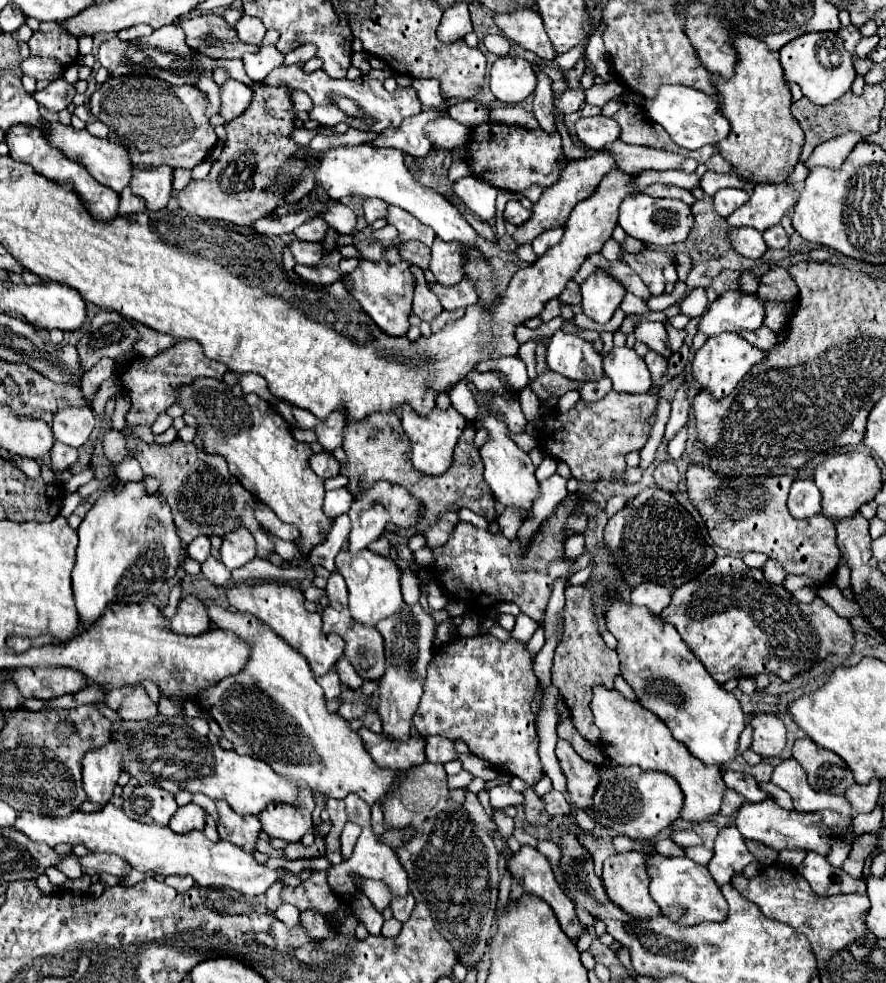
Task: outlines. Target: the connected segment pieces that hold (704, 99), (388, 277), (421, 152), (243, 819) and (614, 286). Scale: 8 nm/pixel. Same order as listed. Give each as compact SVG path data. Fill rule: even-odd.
M661 85L657 95L643 103L643 109L655 123L665 127L665 131L679 147L685 149L699 149L707 143L715 145L721 139L725 139L731 129L729 121L723 115L719 115L719 107L713 97L685 85Z
M389 247L385 257L379 263L361 259L359 267L347 275L353 281L351 295L361 303L365 313L379 325L387 335L405 335L409 329L409 305L413 301L415 281L409 271L409 263L403 261L395 247Z
M427 109L421 115L415 115L413 119L405 119L401 127L379 133L373 145L375 147L395 147L395 149L411 153L413 157L425 157L433 149L431 141L427 139L425 125L443 115L447 115L447 109Z
M223 799L215 801L217 813L219 813L219 823L217 831L219 837L231 843L237 843L239 847L249 847L249 851L255 851L255 841L261 831L261 823L255 815L239 815L235 813L229 803Z
M605 273L591 275L581 285L581 293L583 313L601 325L605 325L613 317L615 309L625 297L625 289L615 279L609 279Z

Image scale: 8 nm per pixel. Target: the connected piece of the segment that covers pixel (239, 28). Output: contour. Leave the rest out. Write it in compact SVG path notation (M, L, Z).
M243 15L237 25L235 25L235 31L239 35L239 39L243 43L261 43L263 35L265 35L265 25L261 23L261 19L255 19L255 17L247 17Z

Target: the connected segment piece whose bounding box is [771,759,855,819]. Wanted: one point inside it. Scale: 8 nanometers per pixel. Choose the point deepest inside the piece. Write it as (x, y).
(789, 775)

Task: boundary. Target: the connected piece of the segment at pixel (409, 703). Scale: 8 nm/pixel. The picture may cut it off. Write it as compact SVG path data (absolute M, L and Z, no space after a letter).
M405 605L397 615L391 615L389 619L383 619L381 625L377 625L379 633L385 639L385 675L381 679L379 689L379 717L383 721L383 735L395 739L395 741L407 741L411 735L411 717L417 709L419 697L421 697L421 679L425 675L425 667L429 665L431 647L435 639L435 621L429 617L421 605Z

